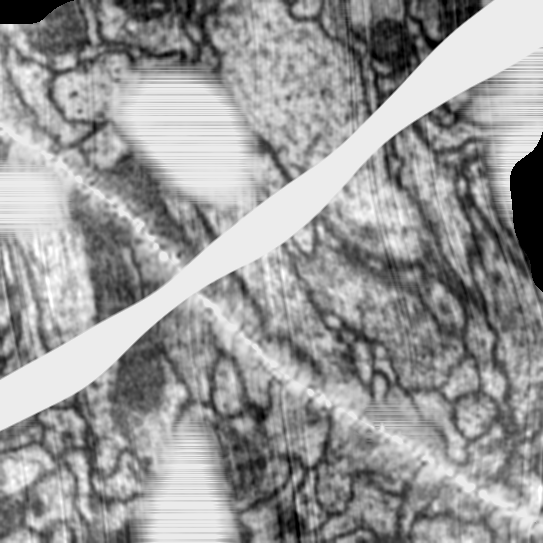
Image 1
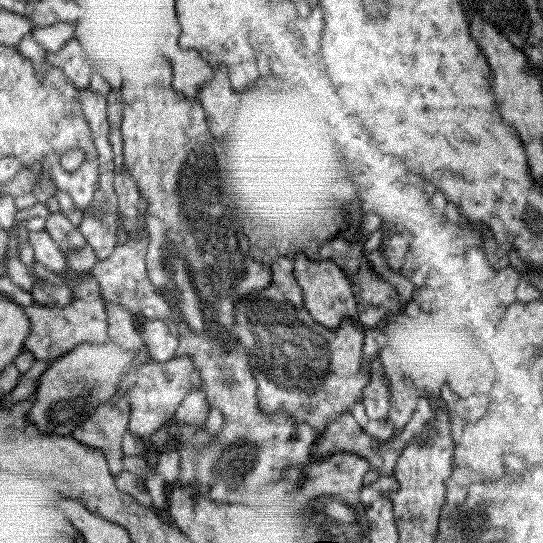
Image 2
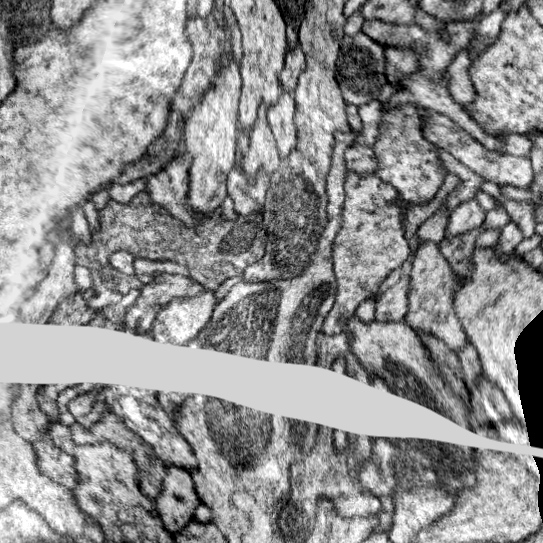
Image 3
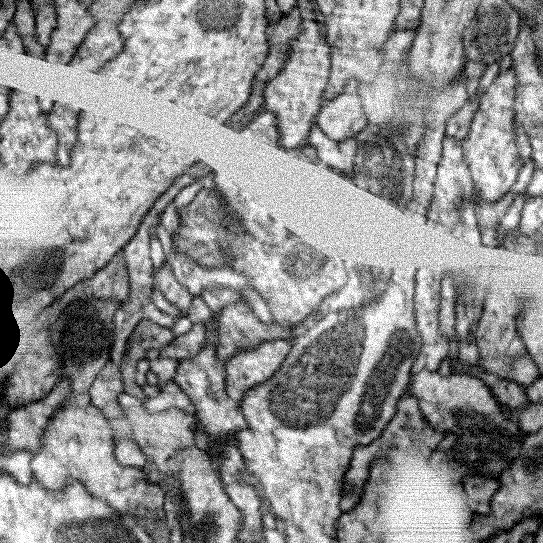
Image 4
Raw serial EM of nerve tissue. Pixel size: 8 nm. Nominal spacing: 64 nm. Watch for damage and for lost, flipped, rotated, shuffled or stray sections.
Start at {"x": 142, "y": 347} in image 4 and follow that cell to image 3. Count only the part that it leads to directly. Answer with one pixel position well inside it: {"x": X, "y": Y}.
{"x": 71, "y": 315}

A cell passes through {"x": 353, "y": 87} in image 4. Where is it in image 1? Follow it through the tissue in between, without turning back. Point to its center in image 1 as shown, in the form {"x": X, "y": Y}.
{"x": 107, "y": 151}

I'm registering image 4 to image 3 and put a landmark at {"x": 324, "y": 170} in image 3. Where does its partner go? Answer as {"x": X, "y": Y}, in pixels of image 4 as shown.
{"x": 421, "y": 137}

